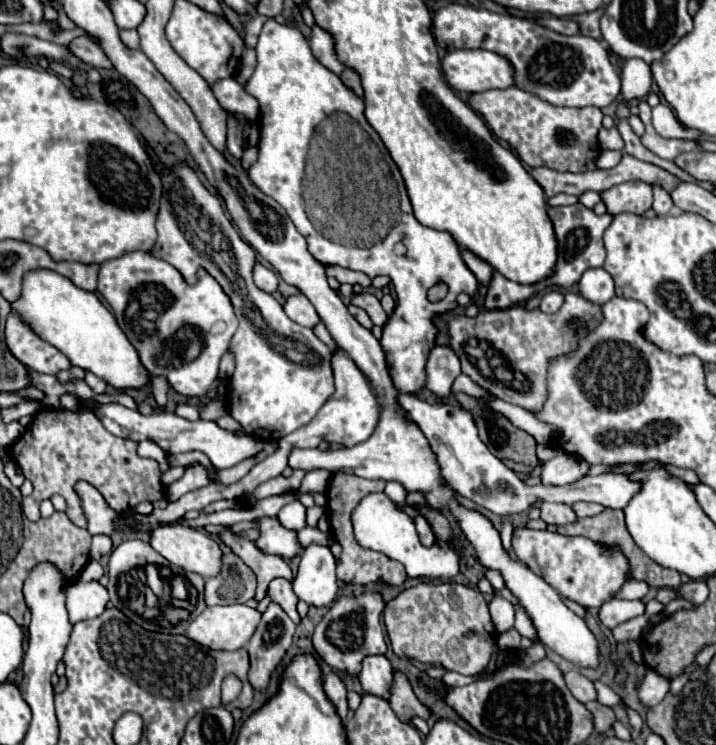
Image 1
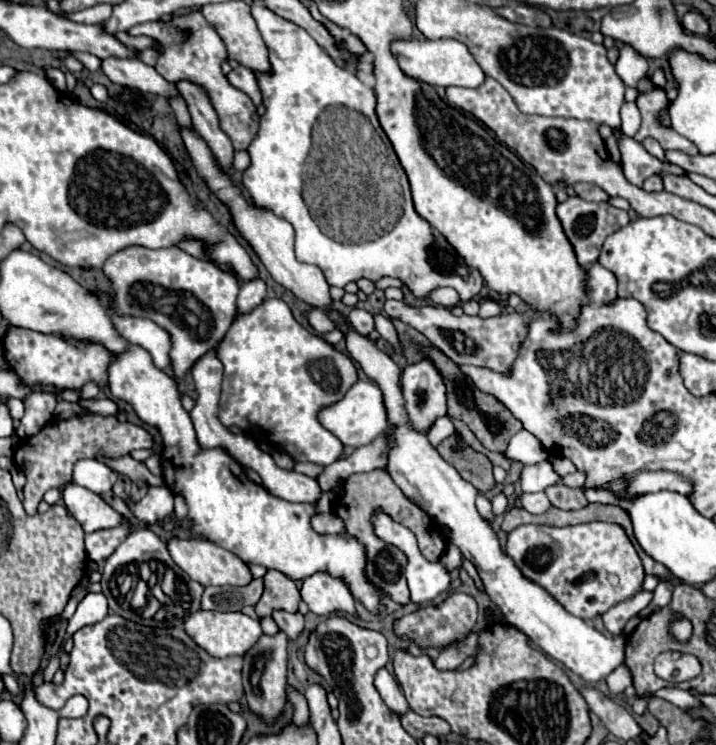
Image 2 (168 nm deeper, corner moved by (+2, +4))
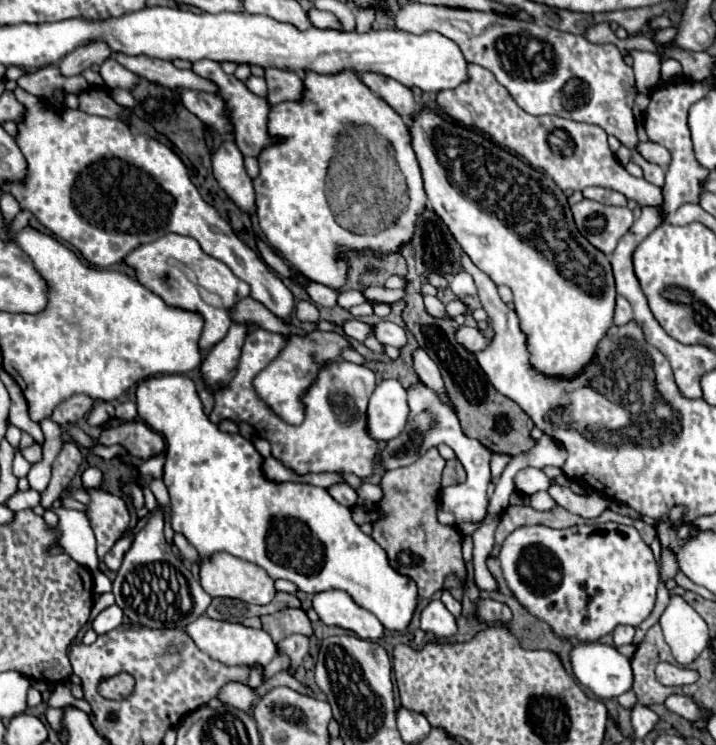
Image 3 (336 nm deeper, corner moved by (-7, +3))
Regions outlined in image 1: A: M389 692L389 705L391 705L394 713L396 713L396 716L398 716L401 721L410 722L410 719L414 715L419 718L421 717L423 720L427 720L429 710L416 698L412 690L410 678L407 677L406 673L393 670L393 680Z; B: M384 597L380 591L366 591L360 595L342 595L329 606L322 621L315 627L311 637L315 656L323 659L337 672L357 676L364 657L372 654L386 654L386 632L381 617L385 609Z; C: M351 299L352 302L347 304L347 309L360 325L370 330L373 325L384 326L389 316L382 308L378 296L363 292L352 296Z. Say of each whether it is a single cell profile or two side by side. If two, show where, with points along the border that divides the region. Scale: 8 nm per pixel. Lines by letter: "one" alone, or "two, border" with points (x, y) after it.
A: one
B: one
C: two, border (351, 304), (359, 306), (373, 324)

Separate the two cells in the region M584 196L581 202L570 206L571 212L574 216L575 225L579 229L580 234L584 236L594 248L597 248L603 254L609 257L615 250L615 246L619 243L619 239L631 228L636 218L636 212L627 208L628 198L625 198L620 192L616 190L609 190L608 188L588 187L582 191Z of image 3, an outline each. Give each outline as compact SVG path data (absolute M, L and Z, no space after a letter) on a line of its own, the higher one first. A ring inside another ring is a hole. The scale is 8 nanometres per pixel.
M588 187L582 193L588 200L594 200L609 206L626 207L628 203L628 198L625 198L623 194L608 188Z
M585 197L570 208L580 234L608 257L636 218L636 212L627 207L609 206Z

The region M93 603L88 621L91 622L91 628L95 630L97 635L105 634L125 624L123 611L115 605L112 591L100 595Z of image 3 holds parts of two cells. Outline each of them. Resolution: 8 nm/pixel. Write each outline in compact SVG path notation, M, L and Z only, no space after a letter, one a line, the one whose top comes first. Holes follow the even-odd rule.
M111 591L100 595L99 598L93 603L94 604L89 614L89 622L94 620L97 617L97 614L99 614L99 612L102 612L103 610L105 610L105 608L108 608L109 606L115 604L115 597L113 596L113 592Z
M113 604L97 614L97 617L91 621L91 628L95 630L97 635L100 635L120 627L125 622L123 611L119 606Z

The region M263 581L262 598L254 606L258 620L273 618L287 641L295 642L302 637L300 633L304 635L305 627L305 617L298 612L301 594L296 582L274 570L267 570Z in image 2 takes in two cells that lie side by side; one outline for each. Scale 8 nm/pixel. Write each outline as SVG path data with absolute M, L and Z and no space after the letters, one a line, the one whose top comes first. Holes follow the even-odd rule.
M267 570L263 578L264 591L258 604L254 606L258 620L273 618L274 612L297 613L301 600L300 590L296 582L284 573Z
M274 612L273 619L278 625L279 631L287 637L288 642L300 639L300 633L304 635L305 617L297 613Z

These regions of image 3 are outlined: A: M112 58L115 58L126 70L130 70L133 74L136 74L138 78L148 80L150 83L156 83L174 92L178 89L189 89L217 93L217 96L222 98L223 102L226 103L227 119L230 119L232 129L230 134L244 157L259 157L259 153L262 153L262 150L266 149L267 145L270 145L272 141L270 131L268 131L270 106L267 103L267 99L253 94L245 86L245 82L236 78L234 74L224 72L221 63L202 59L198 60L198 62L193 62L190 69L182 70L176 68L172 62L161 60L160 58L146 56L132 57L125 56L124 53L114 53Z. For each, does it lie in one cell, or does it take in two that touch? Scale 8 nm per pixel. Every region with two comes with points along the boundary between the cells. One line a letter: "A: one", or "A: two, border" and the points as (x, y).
A: two, border (189, 69), (201, 77), (212, 81), (217, 88), (217, 93)

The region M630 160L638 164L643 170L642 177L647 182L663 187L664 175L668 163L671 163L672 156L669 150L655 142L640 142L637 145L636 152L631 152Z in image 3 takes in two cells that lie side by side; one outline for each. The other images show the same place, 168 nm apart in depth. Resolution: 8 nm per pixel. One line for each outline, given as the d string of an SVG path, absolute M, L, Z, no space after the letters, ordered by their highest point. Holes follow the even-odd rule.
M651 141L640 142L639 145L637 145L636 152L642 154L644 159L658 164L658 166L661 166L663 169L667 169L668 163L671 163L672 160L671 153L667 148Z
M631 152L630 160L633 160L635 164L638 164L643 170L642 177L647 180L647 182L663 187L664 185L664 175L666 175L666 169L661 168L658 164L654 164L648 159L644 159L642 154L638 152Z

